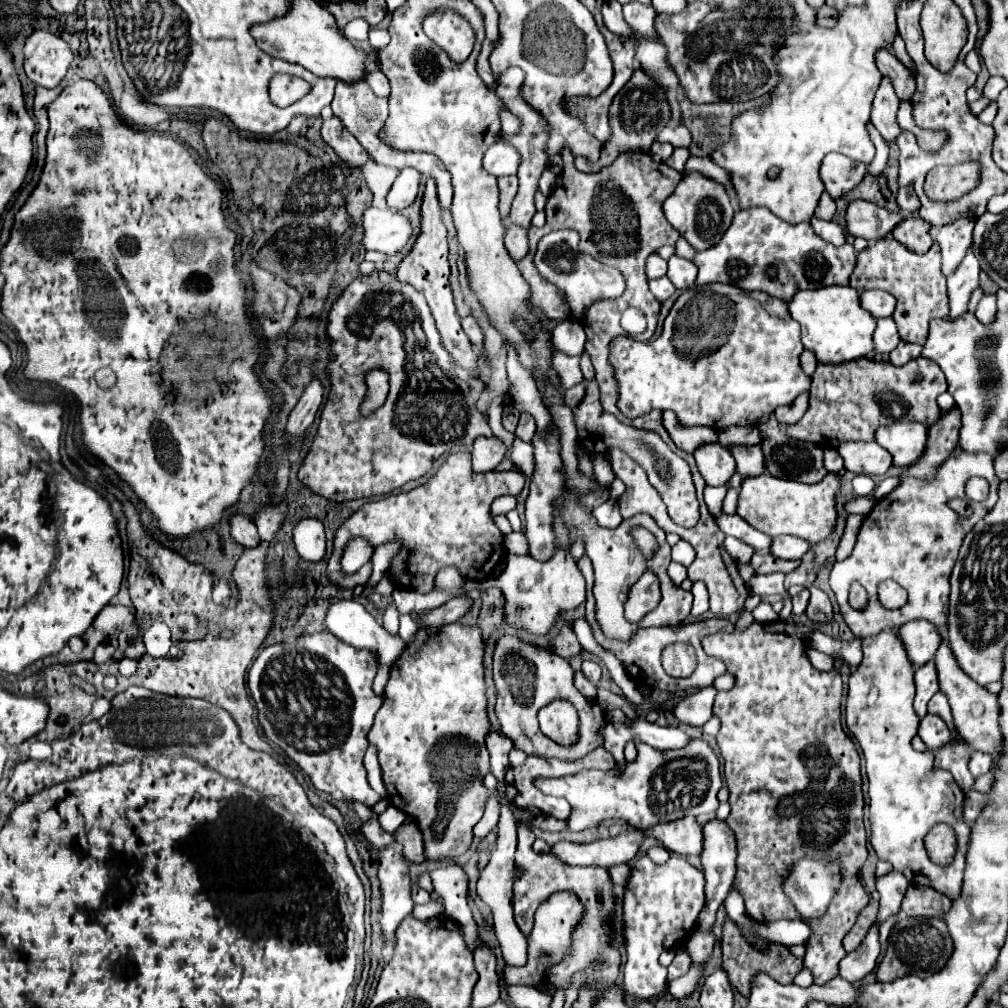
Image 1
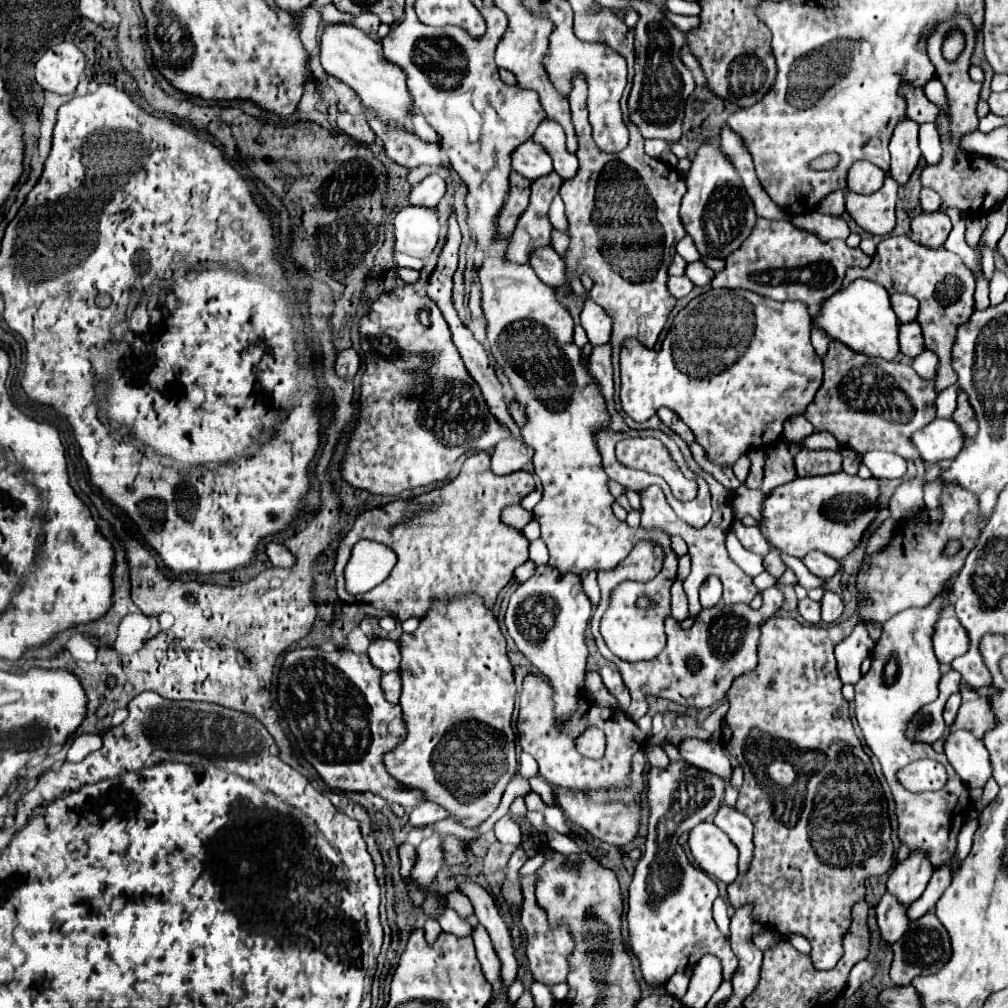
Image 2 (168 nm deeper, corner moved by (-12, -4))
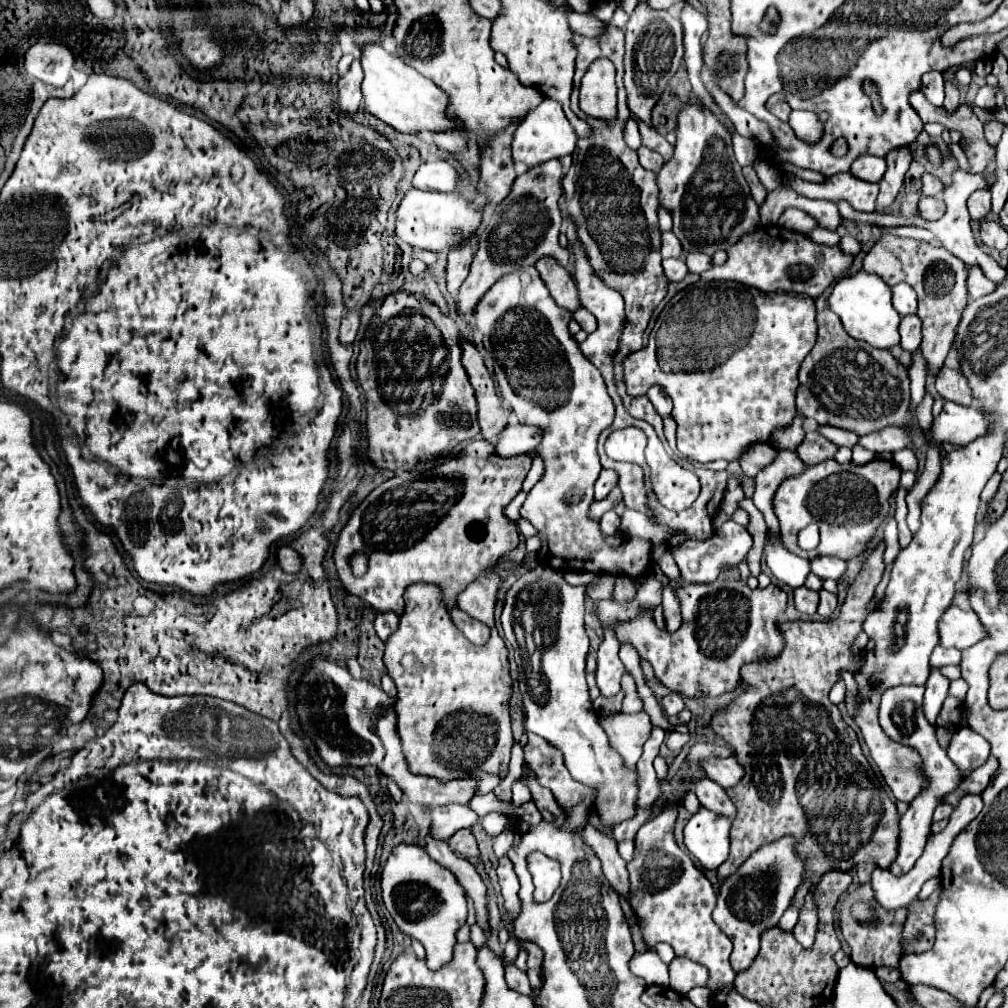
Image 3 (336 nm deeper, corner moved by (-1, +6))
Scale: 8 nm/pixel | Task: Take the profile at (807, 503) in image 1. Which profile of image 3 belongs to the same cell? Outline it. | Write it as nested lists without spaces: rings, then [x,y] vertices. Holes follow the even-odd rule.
[[[825,460],[817,466],[809,466],[805,474],[799,474],[797,478],[787,478],[773,498],[783,544],[787,550],[807,560],[817,556],[837,556],[841,560],[851,560],[859,556],[879,526],[887,520],[891,510],[889,498],[899,488],[899,478],[899,466],[887,460],[873,460],[863,466],[853,462],[839,464],[837,460]],[[809,524],[819,526],[821,542],[815,550],[801,550],[797,546],[797,534]]]

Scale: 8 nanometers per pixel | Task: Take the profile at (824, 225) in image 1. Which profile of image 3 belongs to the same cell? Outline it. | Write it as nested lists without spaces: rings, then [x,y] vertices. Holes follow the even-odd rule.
[[[789,208],[789,210],[785,210],[781,214],[779,226],[795,230],[795,232],[801,232],[801,234],[807,234],[807,232],[811,232],[817,226],[817,222],[809,214],[805,214],[805,212],[797,210],[797,208]]]

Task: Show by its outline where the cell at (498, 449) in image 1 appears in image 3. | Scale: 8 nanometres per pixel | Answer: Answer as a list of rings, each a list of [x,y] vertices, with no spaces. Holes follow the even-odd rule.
[[[509,424],[499,440],[497,440],[497,452],[501,456],[513,456],[521,452],[535,452],[543,438],[543,430],[537,426],[527,424]]]

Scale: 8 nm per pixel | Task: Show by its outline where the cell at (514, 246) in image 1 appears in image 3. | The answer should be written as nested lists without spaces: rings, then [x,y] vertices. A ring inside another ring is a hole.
[[[543,258],[541,262],[537,262],[535,268],[539,270],[539,274],[541,274],[543,282],[547,284],[557,306],[569,310],[571,314],[581,308],[575,280],[563,266],[557,266],[557,262],[553,262],[553,258]]]

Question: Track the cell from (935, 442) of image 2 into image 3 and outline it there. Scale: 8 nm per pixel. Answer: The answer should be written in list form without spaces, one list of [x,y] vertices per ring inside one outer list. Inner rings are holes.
[[[945,402],[937,420],[933,420],[931,438],[937,444],[959,444],[965,446],[979,436],[985,436],[991,428],[989,418],[977,406],[961,406]]]

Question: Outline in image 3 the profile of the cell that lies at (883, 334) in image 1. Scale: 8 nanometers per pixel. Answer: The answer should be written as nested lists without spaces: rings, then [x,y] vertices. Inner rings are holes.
[[[905,316],[899,326],[901,332],[901,348],[907,352],[919,350],[921,344],[921,320],[917,316]]]

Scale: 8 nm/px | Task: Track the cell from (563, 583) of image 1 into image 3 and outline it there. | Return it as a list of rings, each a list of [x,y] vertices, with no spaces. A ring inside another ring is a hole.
[[[537,568],[525,572],[507,592],[505,608],[501,614],[501,624],[505,638],[515,648],[515,662],[519,668],[519,690],[523,694],[525,706],[525,732],[545,738],[551,746],[563,752],[565,766],[573,780],[593,788],[593,810],[605,830],[613,830],[619,822],[629,820],[637,814],[637,772],[629,770],[617,750],[611,748],[605,730],[599,724],[599,714],[595,712],[587,682],[585,682],[585,658],[589,652],[589,636],[583,624],[583,596],[585,586],[571,586],[565,582],[563,574],[553,568]],[[545,590],[555,592],[557,612],[555,626],[549,632],[549,644],[535,648],[539,654],[539,664],[531,664],[531,652],[521,652],[515,638],[515,614],[523,610],[521,592]]]

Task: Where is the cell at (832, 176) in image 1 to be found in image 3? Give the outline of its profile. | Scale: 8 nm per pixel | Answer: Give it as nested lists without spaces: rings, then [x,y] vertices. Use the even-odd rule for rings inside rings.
[[[863,154],[861,158],[857,158],[857,162],[853,162],[851,172],[867,182],[881,182],[883,174],[887,170],[887,162],[885,158],[877,158],[877,156],[867,156]]]

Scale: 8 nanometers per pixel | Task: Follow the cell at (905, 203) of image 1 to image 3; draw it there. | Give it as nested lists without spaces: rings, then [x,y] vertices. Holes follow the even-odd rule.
[[[933,174],[923,176],[923,194],[925,196],[937,196],[943,190],[945,190],[945,184],[937,176],[933,176]]]

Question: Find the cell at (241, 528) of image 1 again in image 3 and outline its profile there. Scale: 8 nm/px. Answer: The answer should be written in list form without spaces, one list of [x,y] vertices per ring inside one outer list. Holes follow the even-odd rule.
[[[283,546],[283,548],[279,548],[279,552],[277,552],[277,560],[279,560],[279,566],[281,566],[285,572],[289,572],[289,574],[297,574],[297,572],[301,572],[301,564],[303,564],[303,560],[301,560],[301,556],[299,556],[291,546]]]

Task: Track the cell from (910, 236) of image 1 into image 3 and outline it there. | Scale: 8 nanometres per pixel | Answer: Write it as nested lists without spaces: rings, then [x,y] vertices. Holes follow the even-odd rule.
[[[921,198],[919,212],[925,220],[937,220],[941,214],[945,214],[945,202],[941,198]]]

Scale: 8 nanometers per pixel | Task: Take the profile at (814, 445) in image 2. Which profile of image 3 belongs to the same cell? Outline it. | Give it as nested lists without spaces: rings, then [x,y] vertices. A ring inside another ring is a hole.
[[[821,426],[819,432],[825,434],[829,440],[835,440],[837,446],[849,446],[849,448],[853,448],[859,442],[859,436],[849,432],[849,430],[837,430],[837,428],[831,428],[831,426]]]

